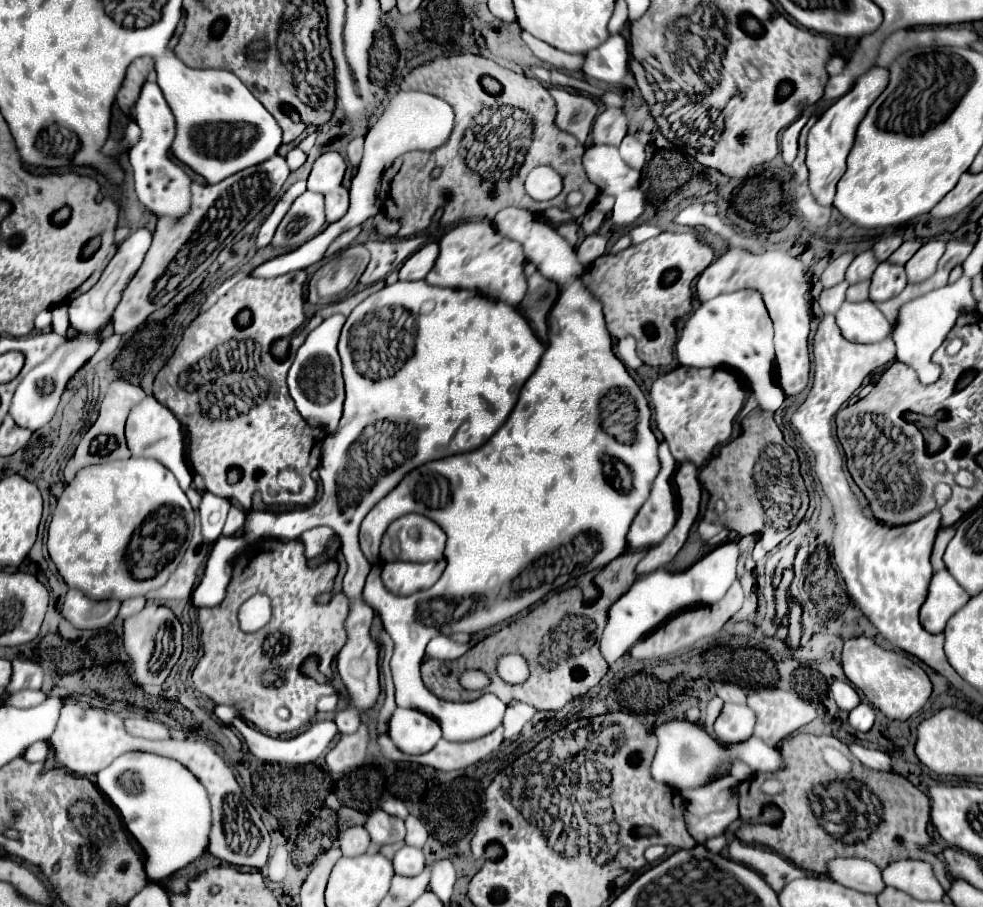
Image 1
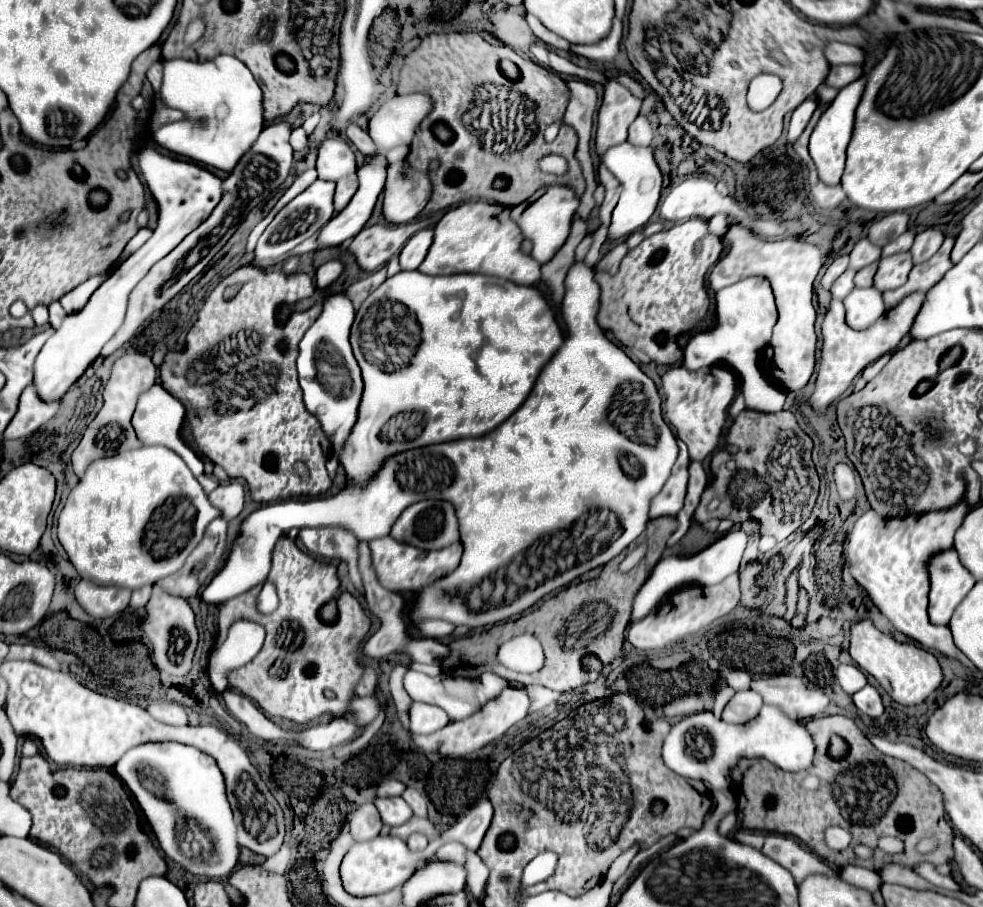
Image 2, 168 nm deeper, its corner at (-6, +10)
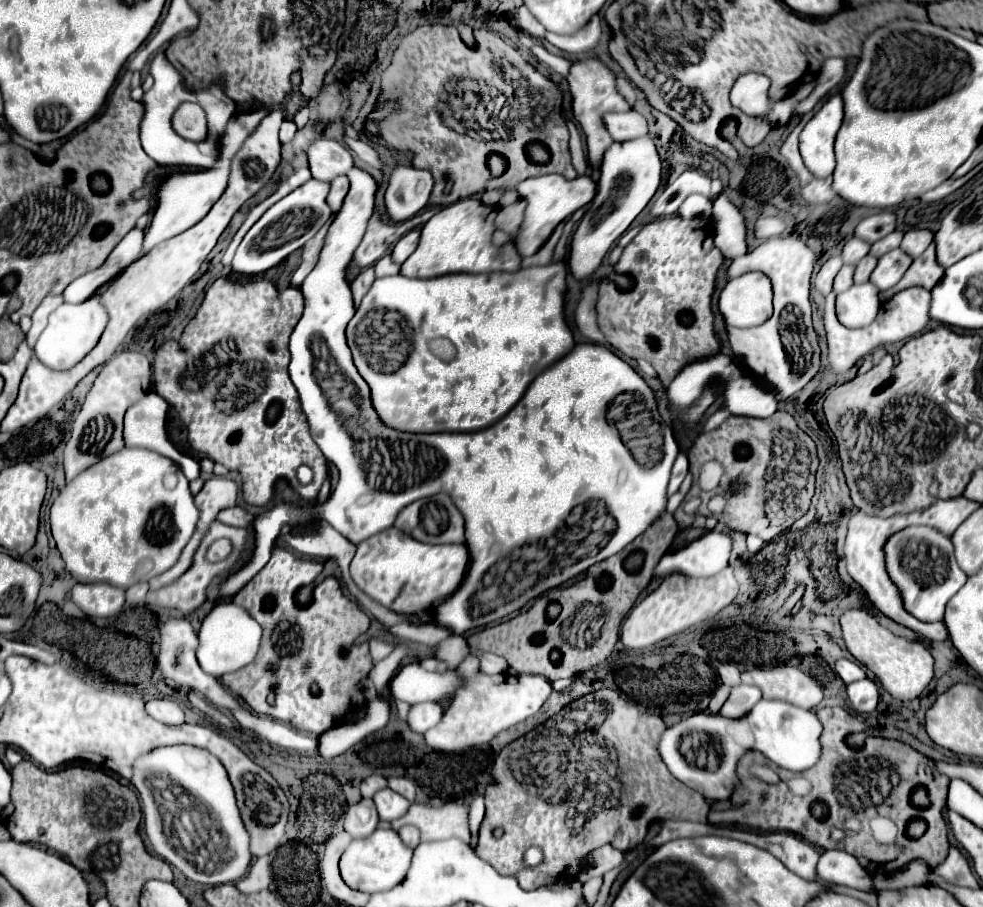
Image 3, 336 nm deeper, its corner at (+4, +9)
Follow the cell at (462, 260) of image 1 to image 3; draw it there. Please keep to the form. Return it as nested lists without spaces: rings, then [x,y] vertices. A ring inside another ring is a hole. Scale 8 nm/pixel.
[[[463,199],[457,201],[453,205],[443,207],[439,213],[435,213],[425,227],[421,229],[421,241],[417,245],[417,249],[411,253],[411,257],[403,263],[401,267],[401,275],[405,277],[439,277],[439,275],[447,275],[447,273],[495,273],[495,271],[519,271],[521,269],[521,257],[515,249],[513,243],[507,245],[493,245],[493,233],[495,233],[495,217],[499,213],[497,205],[485,205],[479,199]]]

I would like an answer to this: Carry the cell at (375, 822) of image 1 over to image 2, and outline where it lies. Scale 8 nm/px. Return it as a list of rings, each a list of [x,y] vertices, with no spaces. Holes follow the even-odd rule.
[[[401,796],[377,798],[375,804],[377,804],[377,810],[381,814],[383,824],[387,824],[387,826],[401,826],[413,816],[411,806]]]

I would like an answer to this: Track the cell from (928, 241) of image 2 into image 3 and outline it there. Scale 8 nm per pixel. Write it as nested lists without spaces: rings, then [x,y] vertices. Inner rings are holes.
[[[927,229],[907,231],[903,237],[903,243],[901,243],[901,249],[915,259],[915,257],[919,257],[919,253],[923,253],[927,249],[927,245],[931,241],[933,241],[933,233]]]

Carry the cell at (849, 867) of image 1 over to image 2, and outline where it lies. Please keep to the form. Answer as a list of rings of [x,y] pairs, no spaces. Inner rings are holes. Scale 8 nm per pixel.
[[[887,864],[879,870],[879,874],[883,882],[889,882],[889,884],[901,884],[901,886],[915,888],[915,890],[937,890],[937,886],[921,878],[913,868],[907,868],[901,864]]]

